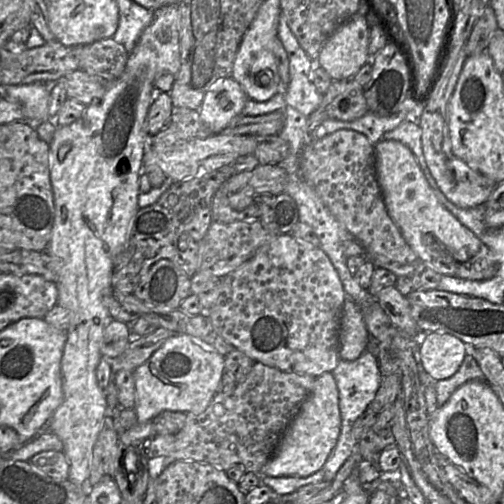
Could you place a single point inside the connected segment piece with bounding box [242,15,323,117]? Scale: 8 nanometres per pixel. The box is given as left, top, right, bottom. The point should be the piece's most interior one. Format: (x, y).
(300, 93)

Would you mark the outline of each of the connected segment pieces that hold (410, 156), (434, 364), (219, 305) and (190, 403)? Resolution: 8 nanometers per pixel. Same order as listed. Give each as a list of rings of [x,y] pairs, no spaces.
[[[380,140],[374,146],[377,181],[388,214],[398,227],[417,259],[442,275],[467,280],[488,280],[498,271],[498,264],[492,252],[468,228],[466,228],[438,200],[429,185],[412,151],[396,140]]]
[[[419,331],[411,337],[419,347],[422,367],[436,381],[453,376],[466,355],[465,344],[451,334]]]
[[[291,233],[280,234],[259,248],[256,254],[238,269],[220,278],[219,297],[209,310],[204,311],[208,314],[216,332],[226,342],[230,343],[235,349],[246,354],[253,362],[261,362],[285,372],[308,374],[312,377],[319,377],[323,373],[332,372],[335,369],[340,360],[338,338],[339,319],[347,296],[336,269],[320,247],[315,247],[311,244],[302,242],[295,238]]]
[[[172,335],[145,363],[134,370],[136,388],[134,411],[137,415],[137,424],[152,421],[154,417],[165,410],[194,414],[203,412],[218,392],[224,371],[224,356],[217,351],[210,349],[204,342],[193,336]]]

